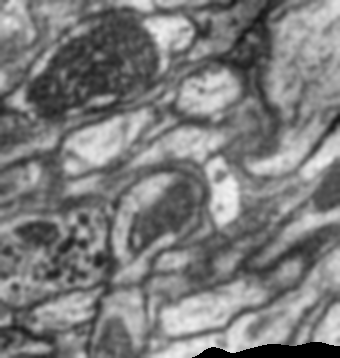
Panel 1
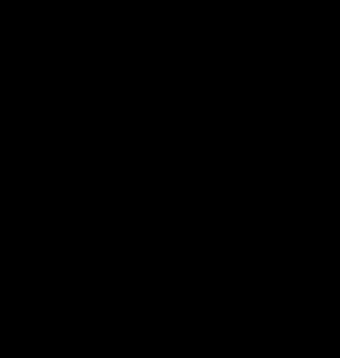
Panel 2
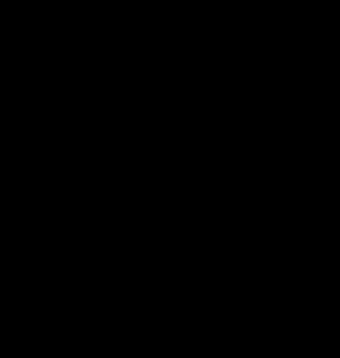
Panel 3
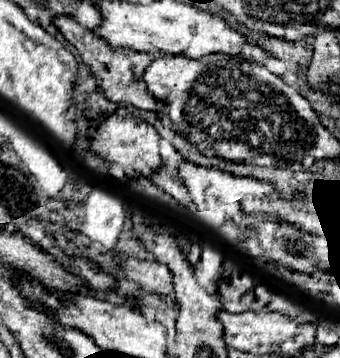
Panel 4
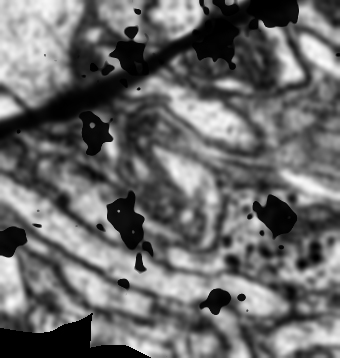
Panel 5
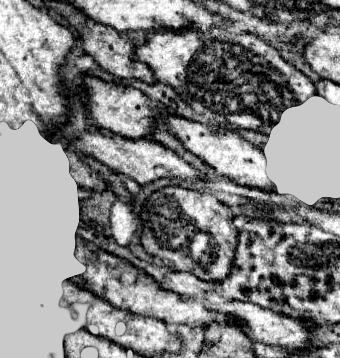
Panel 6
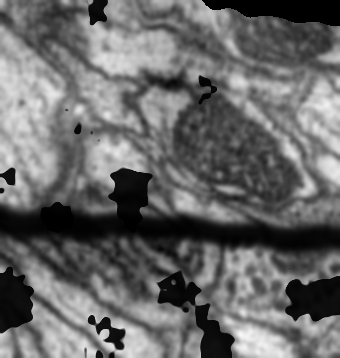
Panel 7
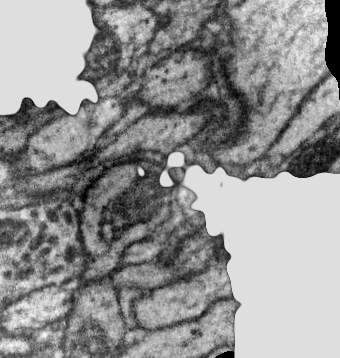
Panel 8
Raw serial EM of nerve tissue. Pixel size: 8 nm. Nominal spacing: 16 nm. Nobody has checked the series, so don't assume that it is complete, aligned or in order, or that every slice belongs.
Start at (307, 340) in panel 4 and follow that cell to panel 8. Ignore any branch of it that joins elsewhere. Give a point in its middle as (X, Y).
(33, 312)

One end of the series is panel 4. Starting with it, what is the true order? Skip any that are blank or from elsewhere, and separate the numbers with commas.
4, 1, 8, 7, 6, 5

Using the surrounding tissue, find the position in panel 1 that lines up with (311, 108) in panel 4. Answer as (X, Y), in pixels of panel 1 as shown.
(31, 65)

